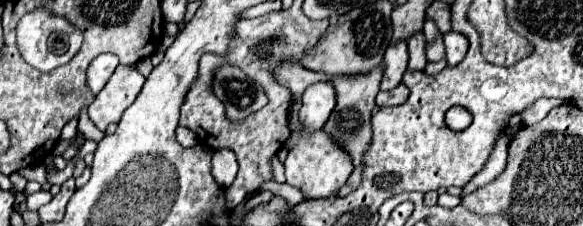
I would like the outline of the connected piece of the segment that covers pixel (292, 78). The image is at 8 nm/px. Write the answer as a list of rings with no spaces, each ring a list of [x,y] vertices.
[[[284,63],[284,67],[276,67],[276,79],[280,79],[280,85],[288,87],[292,95],[300,97],[308,85],[324,81],[328,75],[308,71],[300,63]]]

